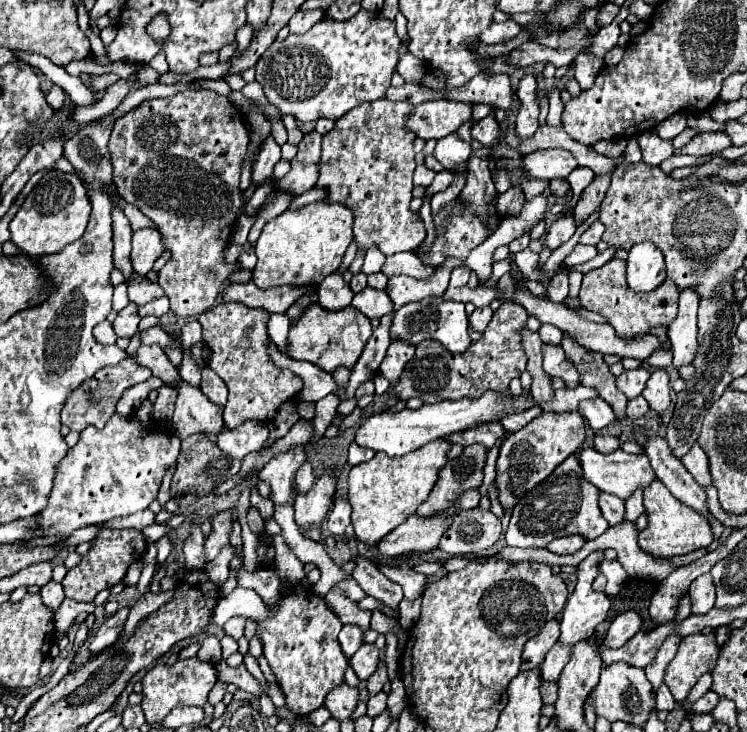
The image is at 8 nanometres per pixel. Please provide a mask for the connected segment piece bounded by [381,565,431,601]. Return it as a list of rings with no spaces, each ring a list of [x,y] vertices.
[[[381,565],[381,571],[395,583],[403,587],[403,595],[407,601],[415,601],[417,597],[423,595],[423,589],[429,583],[429,575],[417,573],[409,567],[391,567],[391,565]]]

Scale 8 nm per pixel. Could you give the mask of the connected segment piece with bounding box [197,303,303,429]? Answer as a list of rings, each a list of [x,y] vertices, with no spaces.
[[[219,303],[197,317],[203,325],[203,341],[211,351],[209,367],[225,381],[229,399],[223,411],[225,425],[235,429],[245,421],[271,423],[279,407],[297,397],[303,381],[287,369],[277,369],[267,355],[267,319],[265,309],[247,309],[239,303]]]

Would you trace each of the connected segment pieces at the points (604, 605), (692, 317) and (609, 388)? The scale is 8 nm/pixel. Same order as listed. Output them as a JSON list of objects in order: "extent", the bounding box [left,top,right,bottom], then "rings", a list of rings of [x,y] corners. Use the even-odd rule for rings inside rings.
[{"extent":[559,551,609,645],"rings":[[[595,551],[585,561],[579,563],[577,585],[575,585],[575,591],[569,595],[569,601],[567,601],[565,611],[563,611],[563,617],[561,617],[559,645],[575,645],[577,641],[593,639],[596,626],[607,617],[607,611],[609,611],[609,599],[607,599],[607,595],[605,593],[597,593],[591,587],[593,579],[599,573],[599,563],[601,561],[603,561],[603,553],[601,551]]]},{"extent":[669,287,699,369],"rings":[[[695,287],[679,289],[679,313],[669,325],[669,339],[673,343],[673,367],[681,369],[691,365],[695,353],[699,353],[697,343],[697,303]]]},{"extent":[561,335,627,419],"rings":[[[563,335],[561,347],[563,347],[565,355],[577,367],[577,371],[581,375],[581,383],[597,389],[599,397],[603,397],[609,405],[613,405],[617,419],[623,419],[627,397],[617,389],[615,375],[609,371],[609,365],[603,361],[603,355],[591,353],[589,349],[579,349],[579,345],[575,345],[575,341],[567,341],[567,335]]]}]

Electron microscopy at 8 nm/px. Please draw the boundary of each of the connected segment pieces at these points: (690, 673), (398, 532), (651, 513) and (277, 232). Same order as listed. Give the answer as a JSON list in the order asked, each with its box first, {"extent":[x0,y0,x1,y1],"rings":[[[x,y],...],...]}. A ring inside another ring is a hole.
[{"extent":[665,633,719,695],"rings":[[[695,633],[681,639],[679,651],[665,673],[665,685],[673,695],[689,695],[697,679],[715,667],[719,647],[713,633]]]},{"extent":[377,515,447,557],"rings":[[[411,515],[409,521],[393,529],[387,537],[377,543],[379,557],[397,557],[401,553],[411,551],[425,551],[439,545],[447,529],[447,517],[415,517]]]},{"extent":[639,479,713,557],"rings":[[[657,479],[645,489],[645,499],[643,499],[649,523],[643,531],[639,531],[639,547],[655,557],[673,557],[673,555],[685,555],[701,547],[709,547],[713,543],[713,533],[711,525],[697,515],[691,507],[683,505],[679,499],[675,499],[671,493],[667,493],[667,487]]]},{"extent":[253,203,353,289],"rings":[[[309,203],[295,211],[285,211],[271,219],[257,243],[257,265],[253,269],[253,283],[259,289],[275,285],[311,285],[335,273],[347,247],[353,241],[353,213],[341,203]]]}]

